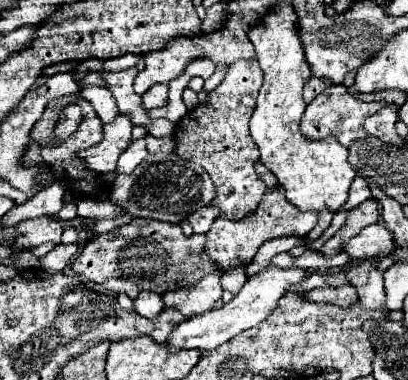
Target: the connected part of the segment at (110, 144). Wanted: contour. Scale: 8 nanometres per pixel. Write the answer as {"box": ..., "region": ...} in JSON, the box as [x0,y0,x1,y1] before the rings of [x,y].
{"box":[80,115,132,175],"region":[[[118,115],[112,123],[104,125],[102,143],[94,145],[88,151],[80,151],[80,159],[84,159],[84,165],[88,165],[88,169],[92,169],[92,173],[96,175],[114,171],[118,157],[132,143],[130,131],[132,127],[128,115]]]}

